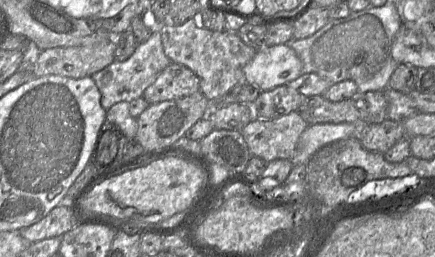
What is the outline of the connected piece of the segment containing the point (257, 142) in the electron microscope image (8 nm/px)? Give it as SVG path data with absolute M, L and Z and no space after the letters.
M298 111L273 119L253 118L240 131L252 156L265 162L292 159L307 122Z

